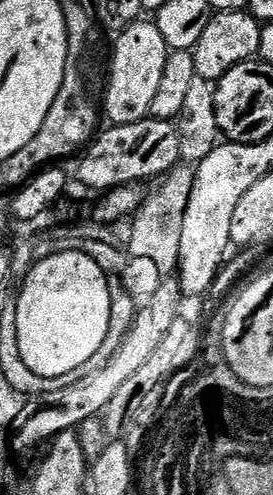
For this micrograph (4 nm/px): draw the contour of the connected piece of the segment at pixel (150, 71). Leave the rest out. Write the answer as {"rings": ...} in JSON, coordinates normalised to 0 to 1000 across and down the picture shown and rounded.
{"rings":[[[498,42],[432,65],[421,105],[407,111],[407,162],[392,168],[392,232],[410,251],[498,248],[542,238],[553,206],[590,168],[619,97],[564,44]]]}

